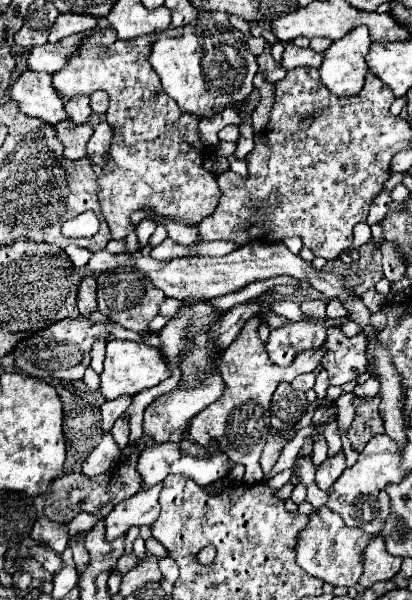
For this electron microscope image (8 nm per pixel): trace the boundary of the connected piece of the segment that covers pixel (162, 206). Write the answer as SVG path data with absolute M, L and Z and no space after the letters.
M107 28L87 36L77 56L73 56L61 72L53 74L53 86L65 100L77 94L93 94L93 90L105 90L111 98L107 110L107 122L113 128L113 140L105 154L107 162L97 178L97 184L99 184L101 212L109 224L113 240L121 240L135 230L135 224L131 220L131 214L135 210L151 208L161 216L185 218L187 222L193 224L211 216L221 198L217 176L203 166L207 148L199 136L201 118L181 112L177 102L165 94L159 76L149 64L149 54L151 54L151 34L133 40L119 40L113 28Z

